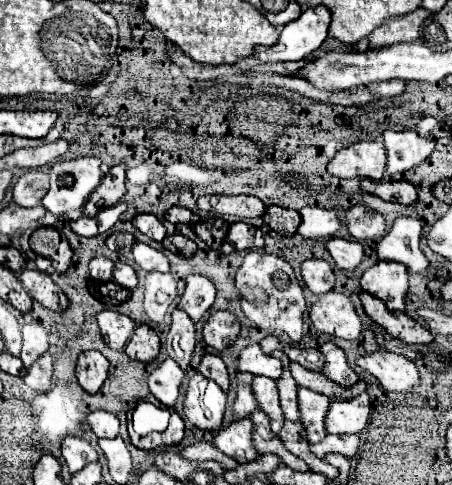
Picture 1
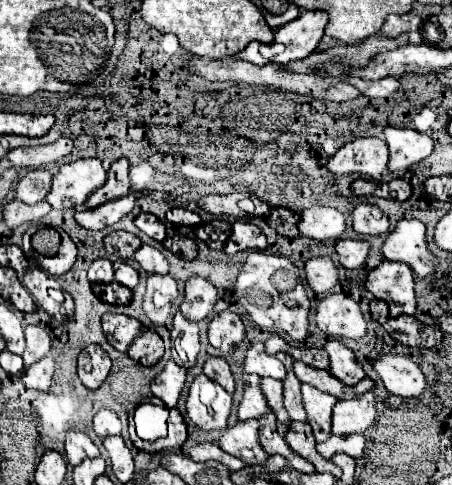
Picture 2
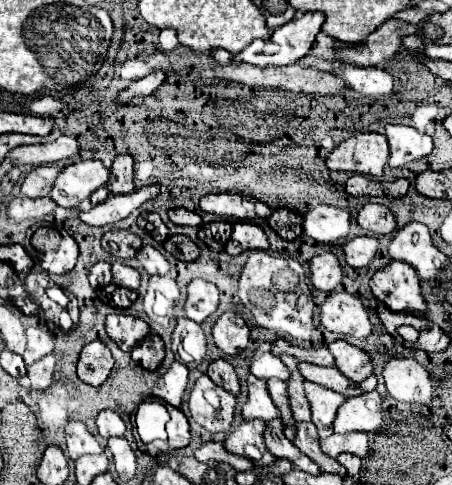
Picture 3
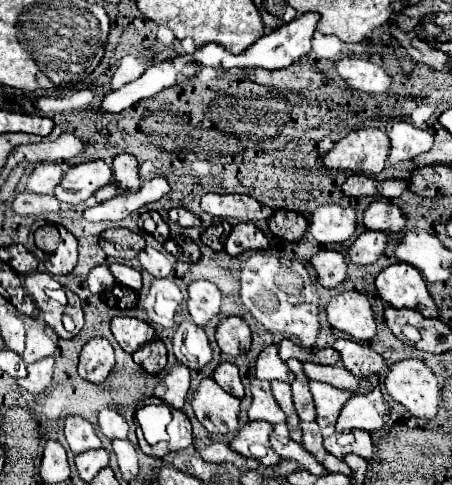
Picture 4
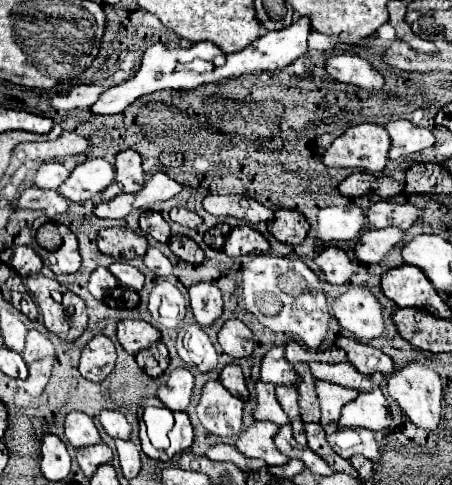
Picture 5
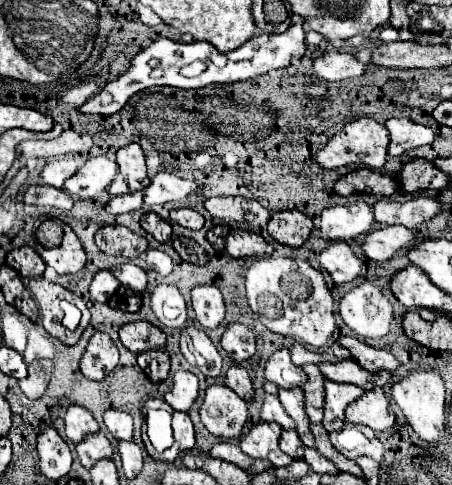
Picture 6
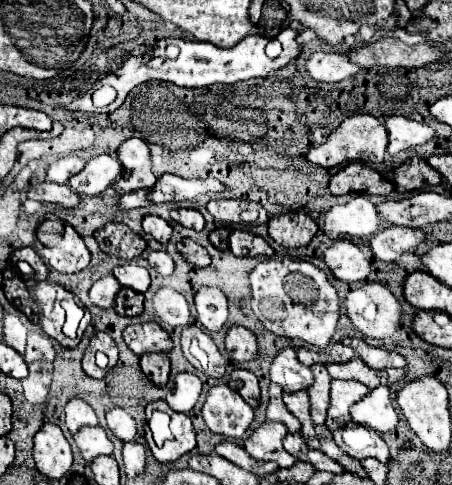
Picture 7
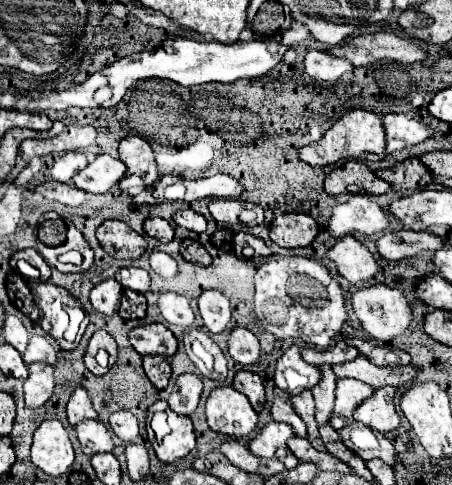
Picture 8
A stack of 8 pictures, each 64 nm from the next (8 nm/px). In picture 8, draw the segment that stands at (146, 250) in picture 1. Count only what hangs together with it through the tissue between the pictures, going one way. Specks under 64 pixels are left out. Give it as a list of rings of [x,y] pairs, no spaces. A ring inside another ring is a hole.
[[[152,252],[150,254],[150,268],[156,274],[160,274],[162,278],[172,278],[178,274],[176,260],[172,256],[168,256],[166,252]]]

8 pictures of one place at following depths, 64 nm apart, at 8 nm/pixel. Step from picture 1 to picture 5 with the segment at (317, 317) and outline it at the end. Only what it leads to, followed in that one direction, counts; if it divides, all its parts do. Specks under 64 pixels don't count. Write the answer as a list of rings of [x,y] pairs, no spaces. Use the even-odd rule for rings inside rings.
[[[352,286],[332,302],[332,318],[358,340],[378,338],[384,332],[382,306],[368,288]]]

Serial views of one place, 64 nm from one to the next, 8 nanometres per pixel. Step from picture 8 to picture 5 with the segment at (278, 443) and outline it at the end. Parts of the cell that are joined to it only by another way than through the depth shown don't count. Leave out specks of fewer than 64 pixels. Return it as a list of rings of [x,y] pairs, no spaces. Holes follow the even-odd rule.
[[[254,422],[246,432],[238,436],[236,448],[248,458],[262,458],[268,466],[282,466],[288,456],[278,452],[278,448],[272,444],[276,428],[278,426],[272,422]]]

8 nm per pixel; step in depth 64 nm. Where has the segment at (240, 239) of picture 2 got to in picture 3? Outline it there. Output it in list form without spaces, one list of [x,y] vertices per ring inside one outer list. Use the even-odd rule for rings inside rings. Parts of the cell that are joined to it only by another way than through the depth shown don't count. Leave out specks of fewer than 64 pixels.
[[[250,222],[234,224],[232,236],[226,244],[228,254],[240,254],[244,250],[266,250],[266,248],[268,248],[268,238],[264,230],[258,224]]]

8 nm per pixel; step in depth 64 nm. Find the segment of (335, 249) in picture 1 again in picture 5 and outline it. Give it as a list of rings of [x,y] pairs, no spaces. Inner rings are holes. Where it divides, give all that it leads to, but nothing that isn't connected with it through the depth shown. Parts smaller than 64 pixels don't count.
[[[382,228],[382,230],[366,230],[358,244],[354,246],[354,258],[362,264],[380,262],[398,242],[404,240],[404,232],[398,228]]]

